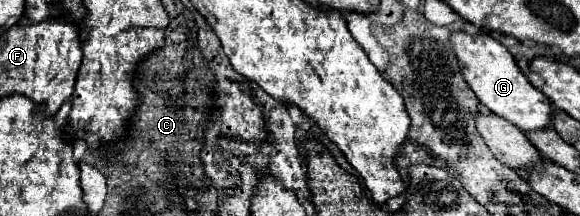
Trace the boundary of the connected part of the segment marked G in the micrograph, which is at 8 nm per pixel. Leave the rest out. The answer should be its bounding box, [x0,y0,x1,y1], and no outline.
[450,31,552,131]

